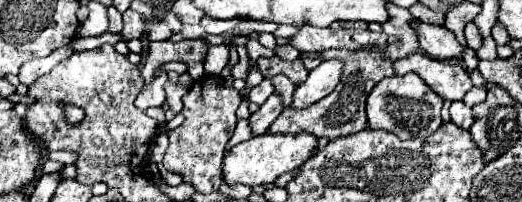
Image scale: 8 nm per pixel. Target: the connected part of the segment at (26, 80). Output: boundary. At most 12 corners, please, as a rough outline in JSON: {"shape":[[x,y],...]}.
{"shape":[[70,46],[54,50],[42,60],[32,60],[20,68],[18,80],[30,86],[48,74],[74,50]]}

